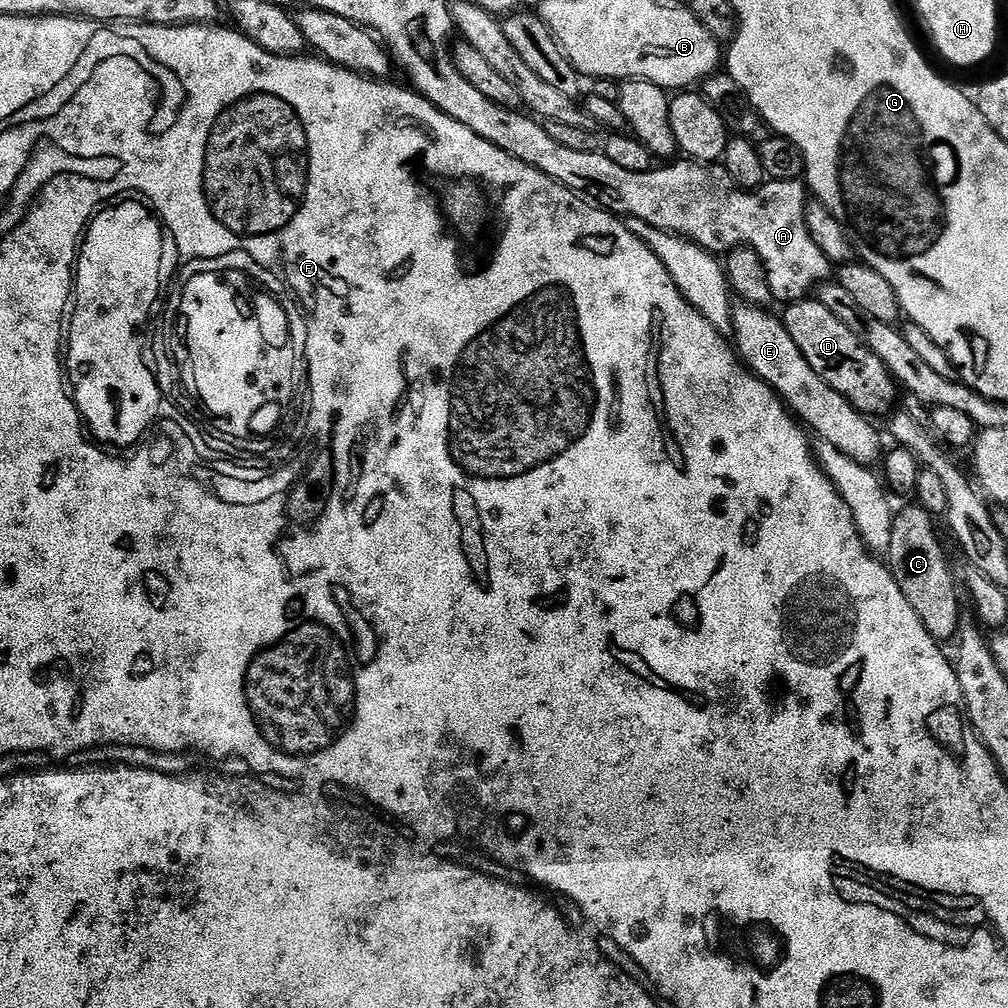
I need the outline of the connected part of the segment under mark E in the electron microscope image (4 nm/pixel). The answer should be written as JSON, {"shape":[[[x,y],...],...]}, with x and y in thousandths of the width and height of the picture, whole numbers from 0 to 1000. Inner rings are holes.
{"shape":[[[737,300],[731,301],[727,305],[724,333],[728,338],[729,348],[732,350],[739,366],[765,383],[774,392],[774,396],[782,402],[783,406],[807,430],[810,428],[812,432],[815,433],[818,439],[827,442],[847,458],[858,462],[872,461],[879,448],[879,443],[877,444],[878,434],[875,429],[875,434],[873,434],[872,427],[865,422],[868,420],[858,410],[851,408],[838,393],[831,391],[831,387],[827,387],[827,383],[823,383],[815,375],[812,375],[812,371],[808,371],[808,363],[804,363],[804,359],[800,359],[796,347],[792,347],[792,339],[788,339],[788,335],[784,335],[784,327],[780,327],[777,316],[773,313],[765,313],[762,309],[761,305]]]}

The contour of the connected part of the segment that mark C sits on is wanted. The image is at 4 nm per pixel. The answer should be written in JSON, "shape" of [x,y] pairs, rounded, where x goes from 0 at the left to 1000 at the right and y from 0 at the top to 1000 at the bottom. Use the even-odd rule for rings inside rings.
{"shape":[[[905,498],[902,504],[897,504],[885,513],[885,530],[883,542],[879,549],[879,559],[885,564],[887,573],[899,589],[899,597],[907,601],[907,609],[915,613],[915,621],[931,637],[937,635],[947,636],[952,626],[952,591],[948,588],[950,571],[944,568],[944,560],[937,549],[937,540],[929,529],[930,517],[913,503],[912,499]]]}

